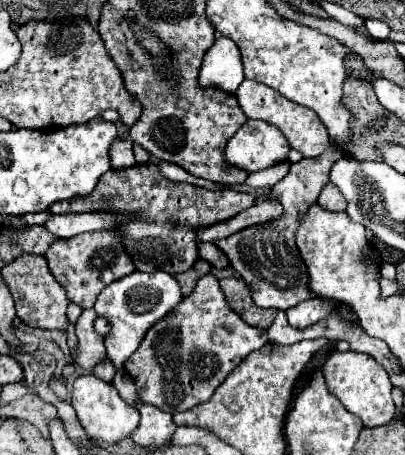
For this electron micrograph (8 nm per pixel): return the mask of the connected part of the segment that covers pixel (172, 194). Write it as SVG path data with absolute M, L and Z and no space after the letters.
M136 164L134 168L108 170L90 196L78 196L54 202L48 206L52 214L82 214L82 212L118 212L136 214L142 222L122 224L122 244L140 272L168 272L180 274L192 268L198 260L198 230L224 222L238 212L250 208L256 194L226 190L206 190L186 182L166 180L156 164Z

